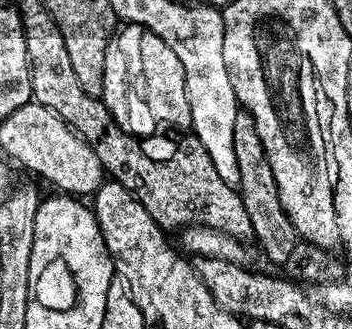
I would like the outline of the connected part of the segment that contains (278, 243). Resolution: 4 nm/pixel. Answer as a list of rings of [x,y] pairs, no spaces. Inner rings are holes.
[[[239,111],[235,115],[235,128],[231,136],[236,162],[239,165],[239,192],[243,207],[247,207],[247,215],[251,215],[253,237],[261,244],[262,251],[273,264],[284,267],[299,238],[279,199],[275,175],[265,154],[263,139],[259,139],[259,131],[255,128],[255,119],[249,113]]]

